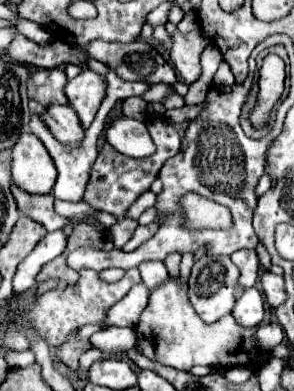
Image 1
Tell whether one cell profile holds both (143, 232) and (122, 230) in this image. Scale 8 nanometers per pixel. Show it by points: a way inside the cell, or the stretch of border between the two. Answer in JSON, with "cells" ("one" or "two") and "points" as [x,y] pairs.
{"cells":"two","points":[[122,249],[124,245],[127,245],[130,242],[130,239],[133,237],[136,228],[140,224]]}

